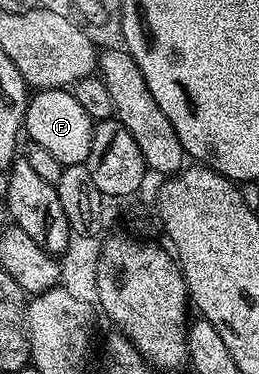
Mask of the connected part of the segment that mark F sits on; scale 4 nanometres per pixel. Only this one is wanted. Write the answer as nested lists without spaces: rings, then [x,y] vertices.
[[[41,88],[33,91],[28,97],[28,105],[24,111],[24,122],[22,125],[23,135],[28,135],[27,139],[31,143],[43,146],[53,158],[58,158],[60,164],[67,166],[70,164],[83,164],[87,161],[90,154],[93,127],[94,122],[90,118],[90,114],[86,114],[82,102],[78,102],[75,91],[67,88]]]

